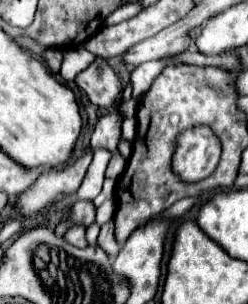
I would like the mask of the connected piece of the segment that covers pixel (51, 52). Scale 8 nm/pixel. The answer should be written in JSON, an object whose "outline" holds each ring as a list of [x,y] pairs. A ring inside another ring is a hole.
{"outline":[[[45,49],[41,53],[41,57],[45,59],[45,63],[49,65],[49,69],[53,73],[59,73],[59,67],[61,67],[61,61],[63,61],[63,53],[61,51],[57,51],[57,49]]]}

